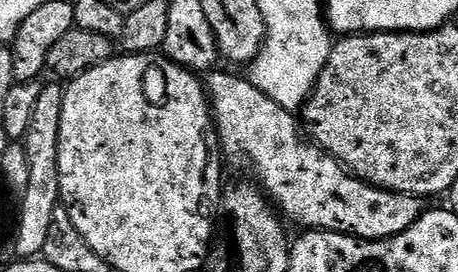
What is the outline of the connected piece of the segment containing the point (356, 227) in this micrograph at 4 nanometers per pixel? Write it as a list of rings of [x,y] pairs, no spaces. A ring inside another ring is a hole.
[[[211,71],[205,74],[204,84],[206,86],[206,95],[210,99],[210,107],[214,119],[214,127],[218,134],[218,144],[220,152],[227,162],[230,161],[238,169],[250,169],[250,173],[255,182],[264,190],[271,206],[287,222],[295,221],[298,225],[306,225],[307,230],[321,231],[324,233],[343,233],[349,237],[359,237],[362,241],[386,241],[389,237],[400,235],[404,231],[408,231],[408,227],[412,227],[412,223],[416,223],[426,212],[428,205],[423,198],[413,197],[411,193],[393,193],[390,189],[379,189],[377,185],[370,185],[363,181],[361,177],[355,177],[349,169],[346,168],[342,162],[338,161],[335,157],[331,157],[329,153],[319,149],[317,145],[311,143],[309,140],[304,139],[303,130],[300,128],[300,121],[293,113],[289,113],[284,107],[280,107],[276,103],[272,103],[272,99],[268,99],[268,95],[264,95],[264,91],[257,89],[249,79],[245,76],[237,77],[234,73],[218,73],[219,71]]]

